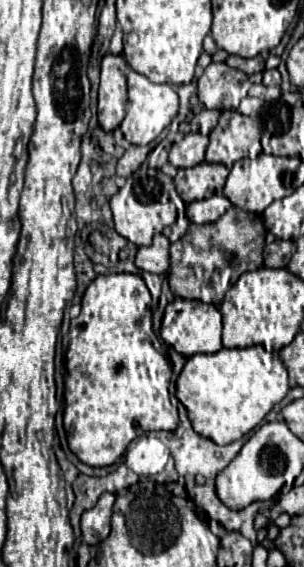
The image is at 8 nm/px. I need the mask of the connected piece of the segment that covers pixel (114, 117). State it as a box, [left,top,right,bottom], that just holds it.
[98,56,130,132]

